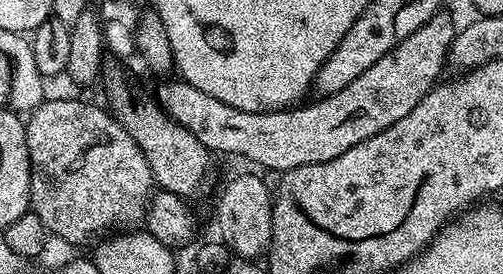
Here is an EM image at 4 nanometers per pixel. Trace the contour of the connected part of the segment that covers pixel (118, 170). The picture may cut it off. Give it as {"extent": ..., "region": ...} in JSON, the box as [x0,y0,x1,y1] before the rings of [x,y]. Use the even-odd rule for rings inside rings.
{"extent":[25,98,155,246],"region":[[[52,98],[42,102],[41,107],[32,111],[25,122],[25,139],[29,153],[29,204],[32,213],[37,214],[39,220],[43,220],[43,224],[54,239],[62,238],[63,241],[70,242],[73,246],[87,241],[92,234],[97,234],[100,230],[132,232],[138,229],[144,223],[146,214],[149,213],[149,204],[155,193],[153,173],[143,156],[143,152],[137,147],[135,140],[131,140],[131,136],[127,136],[125,129],[117,123],[116,118],[108,109],[102,108],[100,110],[99,107],[92,106],[89,102],[76,102],[73,98]]]}

